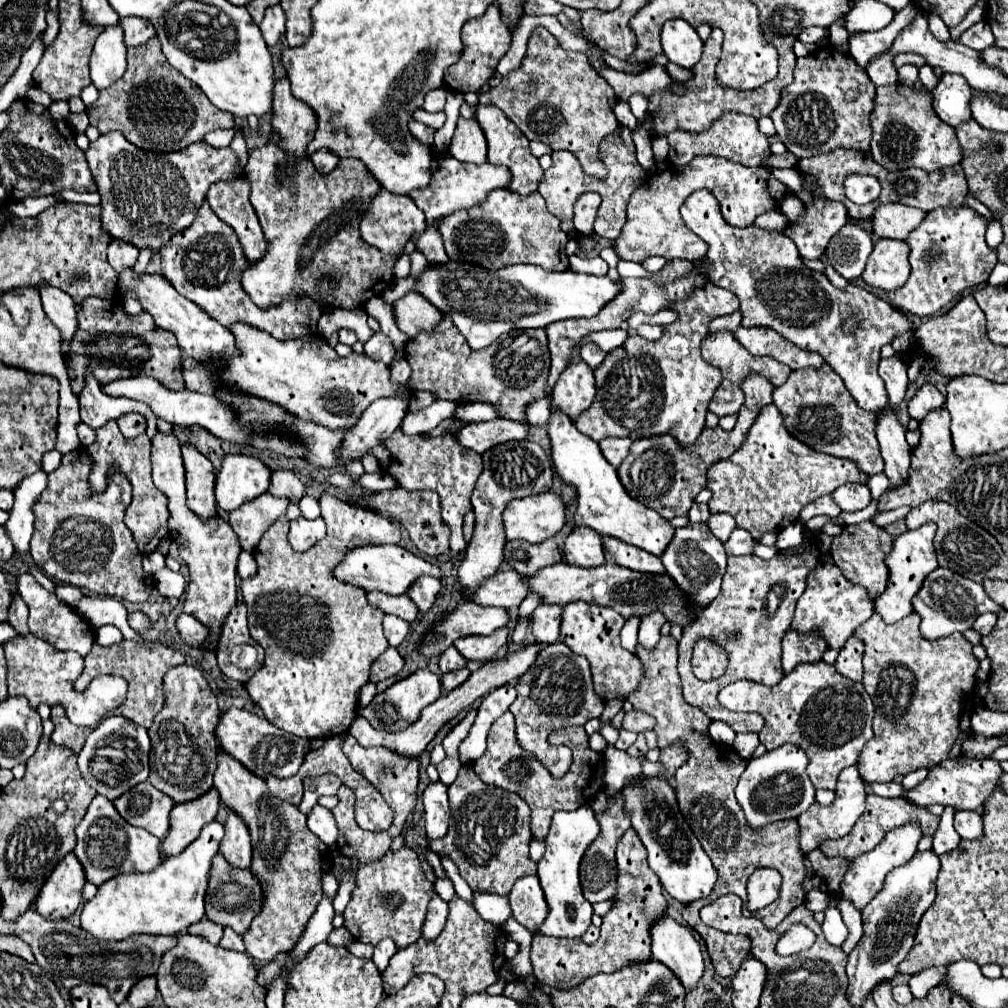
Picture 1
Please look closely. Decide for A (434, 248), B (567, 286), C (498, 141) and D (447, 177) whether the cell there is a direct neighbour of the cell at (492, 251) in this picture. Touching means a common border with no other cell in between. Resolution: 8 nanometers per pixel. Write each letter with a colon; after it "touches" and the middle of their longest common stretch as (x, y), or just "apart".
A: touches (442, 242)
B: touches (508, 265)
C: touches (520, 193)
D: touches (472, 206)

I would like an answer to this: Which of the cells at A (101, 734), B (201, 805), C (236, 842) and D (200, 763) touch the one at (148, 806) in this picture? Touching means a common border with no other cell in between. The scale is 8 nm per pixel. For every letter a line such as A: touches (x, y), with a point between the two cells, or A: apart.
A: touches (129, 789)
B: touches (168, 823)
C: apart
D: touches (161, 791)

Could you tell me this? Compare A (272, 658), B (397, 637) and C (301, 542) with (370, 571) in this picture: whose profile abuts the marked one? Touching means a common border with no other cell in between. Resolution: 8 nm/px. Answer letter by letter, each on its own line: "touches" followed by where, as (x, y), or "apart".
A: touches (343, 559)
B: apart
C: apart

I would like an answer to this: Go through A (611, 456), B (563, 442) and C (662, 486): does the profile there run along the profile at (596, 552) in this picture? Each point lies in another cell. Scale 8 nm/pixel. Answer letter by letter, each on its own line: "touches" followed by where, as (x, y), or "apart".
A: apart
B: touches (590, 528)
C: apart

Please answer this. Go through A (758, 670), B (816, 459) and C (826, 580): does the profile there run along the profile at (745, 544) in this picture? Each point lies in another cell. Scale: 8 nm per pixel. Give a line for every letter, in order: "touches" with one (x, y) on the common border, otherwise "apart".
A: touches (740, 555)
B: touches (747, 531)
C: apart

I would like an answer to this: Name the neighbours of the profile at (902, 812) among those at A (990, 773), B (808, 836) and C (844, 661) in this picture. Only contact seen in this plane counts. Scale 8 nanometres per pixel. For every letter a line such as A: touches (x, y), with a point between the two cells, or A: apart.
A: touches (913, 803)
B: touches (852, 826)
C: apart

